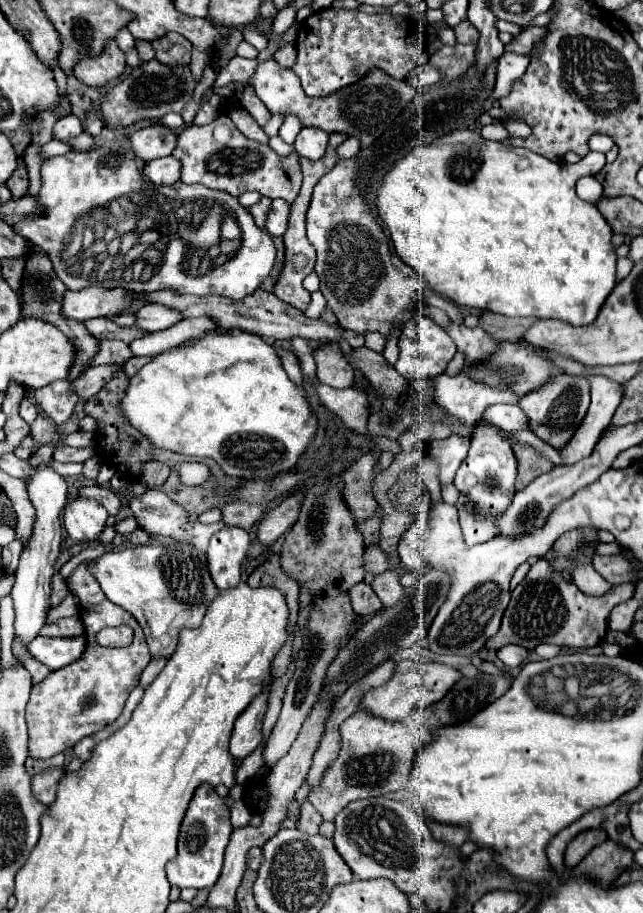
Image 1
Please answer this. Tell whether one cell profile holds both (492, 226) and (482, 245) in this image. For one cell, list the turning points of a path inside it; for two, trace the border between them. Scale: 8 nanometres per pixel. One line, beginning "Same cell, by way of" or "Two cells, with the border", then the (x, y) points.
Same cell, by way of (485, 236)

